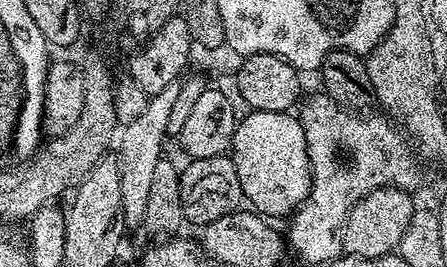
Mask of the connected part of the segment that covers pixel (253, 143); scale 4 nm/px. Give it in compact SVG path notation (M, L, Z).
M250 111L245 115L238 119L231 149L242 197L247 204L249 200L248 207L252 211L266 218L292 217L307 198L313 181L301 121L289 112Z

